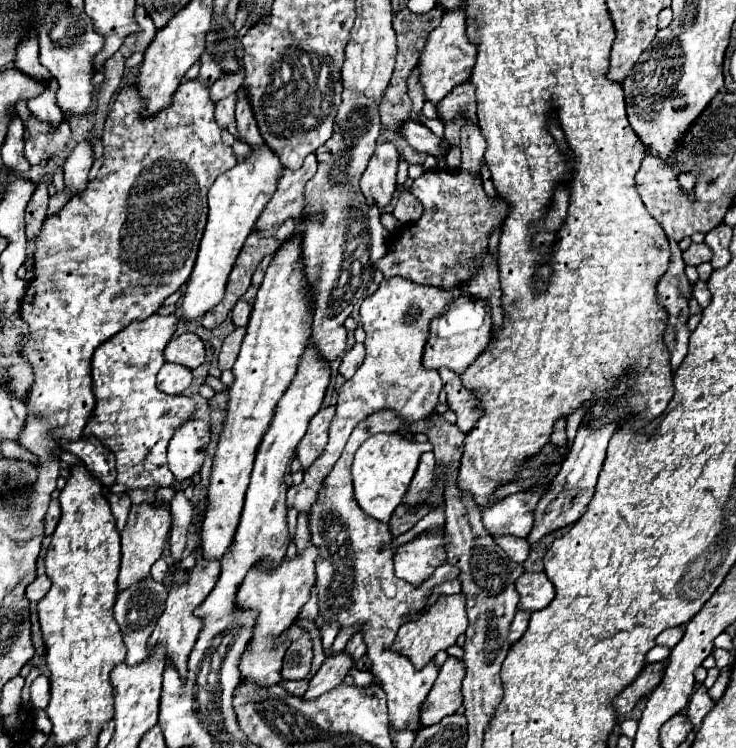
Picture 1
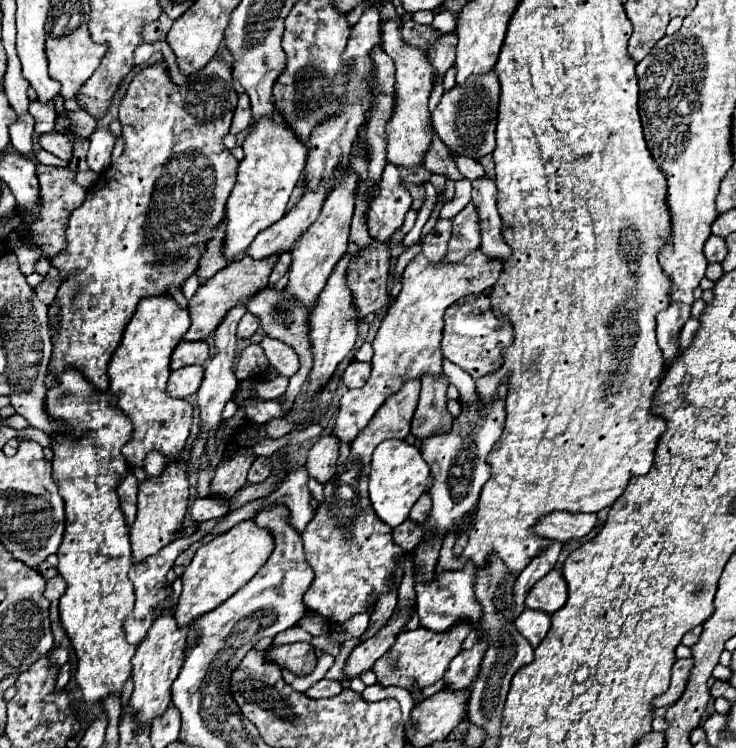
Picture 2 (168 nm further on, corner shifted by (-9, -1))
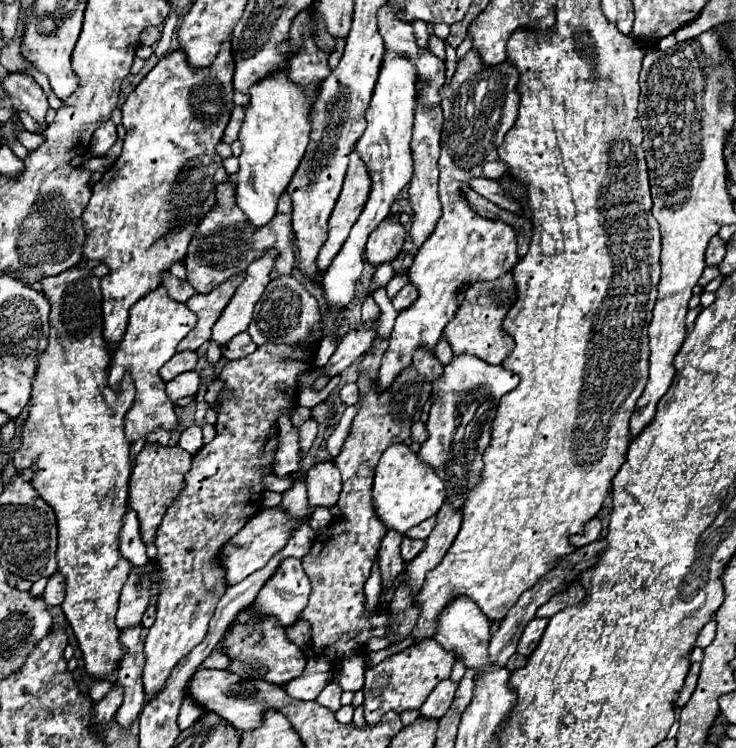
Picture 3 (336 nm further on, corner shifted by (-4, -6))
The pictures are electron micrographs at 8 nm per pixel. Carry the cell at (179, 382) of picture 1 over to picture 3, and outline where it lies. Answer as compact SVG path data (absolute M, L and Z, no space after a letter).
M195 370L185 372L185 374L179 374L179 376L175 376L173 380L169 380L165 384L167 398L171 402L177 402L183 396L195 396L195 392L199 388L199 382L201 382L201 376Z

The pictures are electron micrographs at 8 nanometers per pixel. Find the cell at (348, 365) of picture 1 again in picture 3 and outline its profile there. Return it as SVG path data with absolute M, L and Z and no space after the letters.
M345 384L339 392L339 398L343 404L355 404L359 400L359 390L357 390L357 384Z

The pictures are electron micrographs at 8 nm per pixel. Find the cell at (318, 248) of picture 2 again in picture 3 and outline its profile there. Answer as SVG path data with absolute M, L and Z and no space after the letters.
M351 152L349 158L351 160L349 160L345 184L329 218L327 240L323 242L317 254L317 274L313 278L315 282L323 278L325 270L341 250L341 244L347 240L353 220L357 220L357 216L361 214L361 204L365 204L365 196L369 194L369 174L365 164L361 164L357 152Z

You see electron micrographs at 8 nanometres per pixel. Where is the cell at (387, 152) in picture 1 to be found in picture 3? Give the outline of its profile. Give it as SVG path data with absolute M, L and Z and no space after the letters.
M389 214L371 234L367 240L367 248L365 248L365 256L367 260L377 266L381 262L393 260L405 242L405 228L401 226L401 222L397 220L399 214Z

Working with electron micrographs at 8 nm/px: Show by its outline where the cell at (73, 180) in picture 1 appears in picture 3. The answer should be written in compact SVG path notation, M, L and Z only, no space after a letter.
M109 120L101 128L97 128L97 132L93 134L91 144L89 144L89 150L95 156L105 156L107 150L115 144L115 140L117 140L117 130L115 130L115 124Z

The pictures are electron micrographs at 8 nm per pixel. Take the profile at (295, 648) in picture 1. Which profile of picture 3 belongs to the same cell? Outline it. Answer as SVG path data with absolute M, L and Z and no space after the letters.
M241 612L235 622L237 624L233 624L231 634L223 638L223 648L227 648L227 656L231 658L231 666L229 666L231 672L237 672L239 676L245 676L245 678L267 680L283 686L305 670L307 660L301 648L297 648L293 642L287 640L285 628L281 628L277 620L267 620L265 624L261 624L261 628L247 630L247 634L243 634L243 626L241 626L241 622L245 622L245 612Z

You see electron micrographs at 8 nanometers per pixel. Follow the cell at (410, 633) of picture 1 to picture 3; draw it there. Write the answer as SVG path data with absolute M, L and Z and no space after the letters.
M425 638L421 642L411 644L409 648L385 658L383 662L379 662L377 666L369 668L365 672L365 720L369 724L379 722L379 718L389 712L403 712L403 710L411 710L411 708L421 708L421 704L425 702L425 696L429 696L429 692L433 690L433 686L439 680L445 680L451 676L451 668L455 662L455 654L443 650L435 640Z

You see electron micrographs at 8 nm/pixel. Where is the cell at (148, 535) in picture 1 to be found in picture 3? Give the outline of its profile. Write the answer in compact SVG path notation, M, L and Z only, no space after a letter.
M145 444L143 452L137 456L137 464L131 472L129 480L129 508L133 508L139 516L141 524L141 538L145 544L155 542L157 528L167 512L167 508L173 504L173 500L183 492L185 488L185 474L191 468L191 454L181 450L179 446L157 446L157 444Z

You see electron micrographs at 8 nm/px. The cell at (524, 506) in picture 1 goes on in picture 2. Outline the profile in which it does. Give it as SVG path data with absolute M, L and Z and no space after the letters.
M558 511L552 515L546 515L546 519L542 519L538 523L536 533L548 539L556 539L560 543L566 543L570 539L582 539L584 535L588 535L596 525L596 515L586 515L586 513L578 513L578 515L570 515L566 511Z

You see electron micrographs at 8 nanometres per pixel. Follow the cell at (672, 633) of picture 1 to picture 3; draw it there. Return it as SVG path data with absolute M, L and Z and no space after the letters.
M715 620L707 622L707 624L701 628L701 632L697 634L695 646L697 646L697 648L705 648L713 638L715 638Z

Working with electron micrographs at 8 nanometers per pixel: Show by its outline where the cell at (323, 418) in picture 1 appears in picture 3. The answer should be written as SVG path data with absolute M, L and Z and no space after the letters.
M333 460L317 462L307 472L309 506L335 506L341 492L341 476Z

